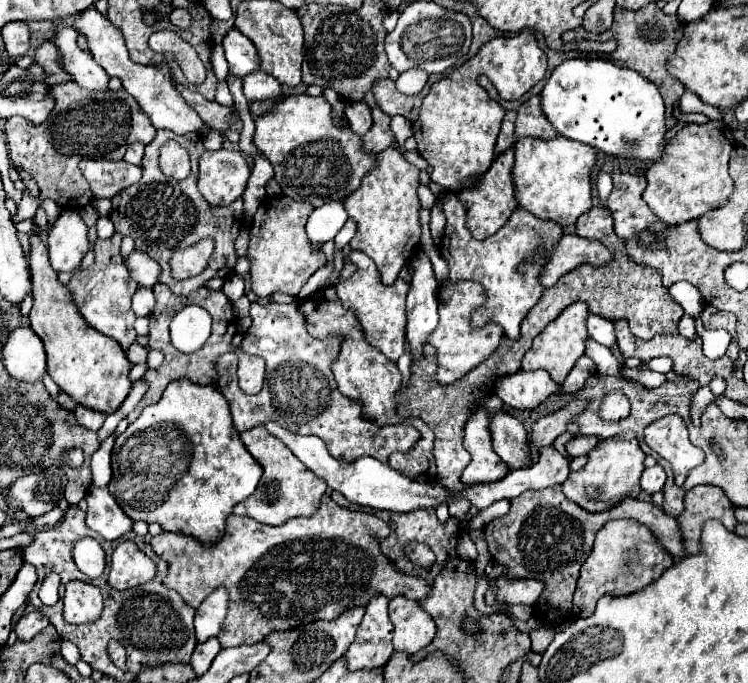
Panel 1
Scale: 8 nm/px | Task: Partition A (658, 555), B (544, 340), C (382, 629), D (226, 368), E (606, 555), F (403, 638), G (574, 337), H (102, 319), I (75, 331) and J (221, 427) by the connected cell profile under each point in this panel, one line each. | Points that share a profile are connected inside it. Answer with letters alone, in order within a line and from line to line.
A E
B G
C
D
F
H
I
J

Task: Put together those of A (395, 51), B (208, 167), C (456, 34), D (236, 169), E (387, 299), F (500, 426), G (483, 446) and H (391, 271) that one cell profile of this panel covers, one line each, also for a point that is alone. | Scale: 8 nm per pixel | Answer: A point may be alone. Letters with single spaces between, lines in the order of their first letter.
A C
B D
E
F
G
H

